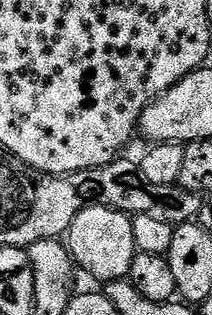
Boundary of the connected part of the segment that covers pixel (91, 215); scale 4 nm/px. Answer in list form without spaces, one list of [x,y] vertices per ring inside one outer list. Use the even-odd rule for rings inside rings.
[[[87,205],[79,212],[77,219],[73,219],[73,223],[67,227],[65,244],[76,266],[82,272],[84,269],[89,276],[96,277],[99,283],[126,278],[133,267],[133,259],[137,252],[133,243],[131,217],[100,205]]]

